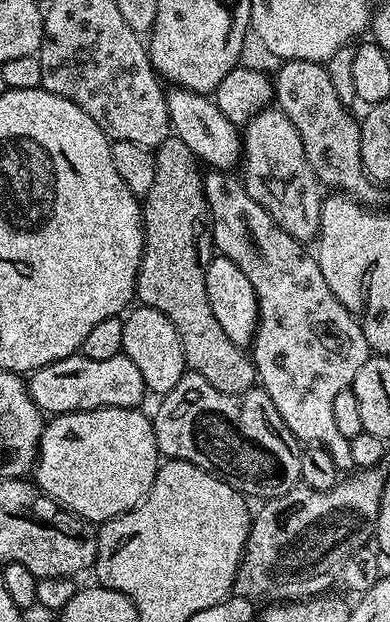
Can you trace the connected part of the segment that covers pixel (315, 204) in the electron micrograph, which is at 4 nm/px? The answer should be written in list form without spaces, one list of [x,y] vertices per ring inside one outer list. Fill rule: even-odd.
[[[264,109],[243,127],[243,169],[244,165],[243,184],[247,195],[251,195],[287,235],[302,243],[312,242],[319,231],[323,186],[311,163],[307,163],[307,151],[303,151],[303,139],[299,139],[295,123],[287,119],[282,109]]]

